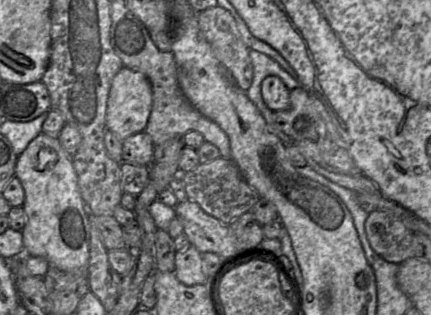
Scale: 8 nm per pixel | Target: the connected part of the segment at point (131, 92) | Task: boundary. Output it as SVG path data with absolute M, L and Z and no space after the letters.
M123 66L111 83L106 128L123 141L145 130L151 108L152 88L148 78Z

